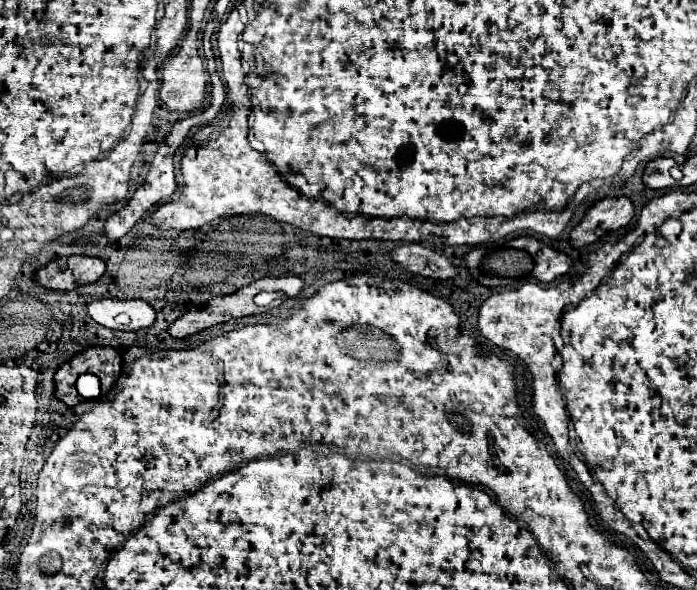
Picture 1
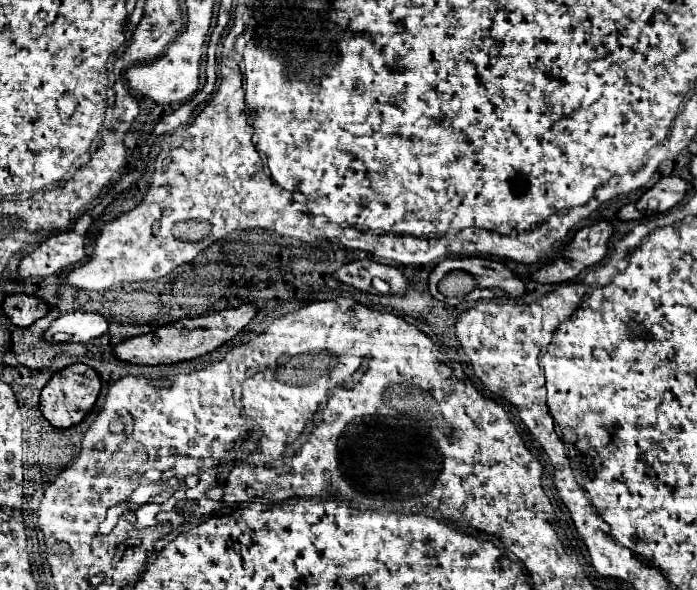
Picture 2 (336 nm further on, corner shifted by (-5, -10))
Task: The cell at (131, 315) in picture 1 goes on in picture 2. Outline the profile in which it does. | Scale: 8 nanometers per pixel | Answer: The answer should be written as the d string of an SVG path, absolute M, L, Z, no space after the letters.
M69 312L59 316L45 332L49 342L89 342L107 334L109 320L95 312Z

